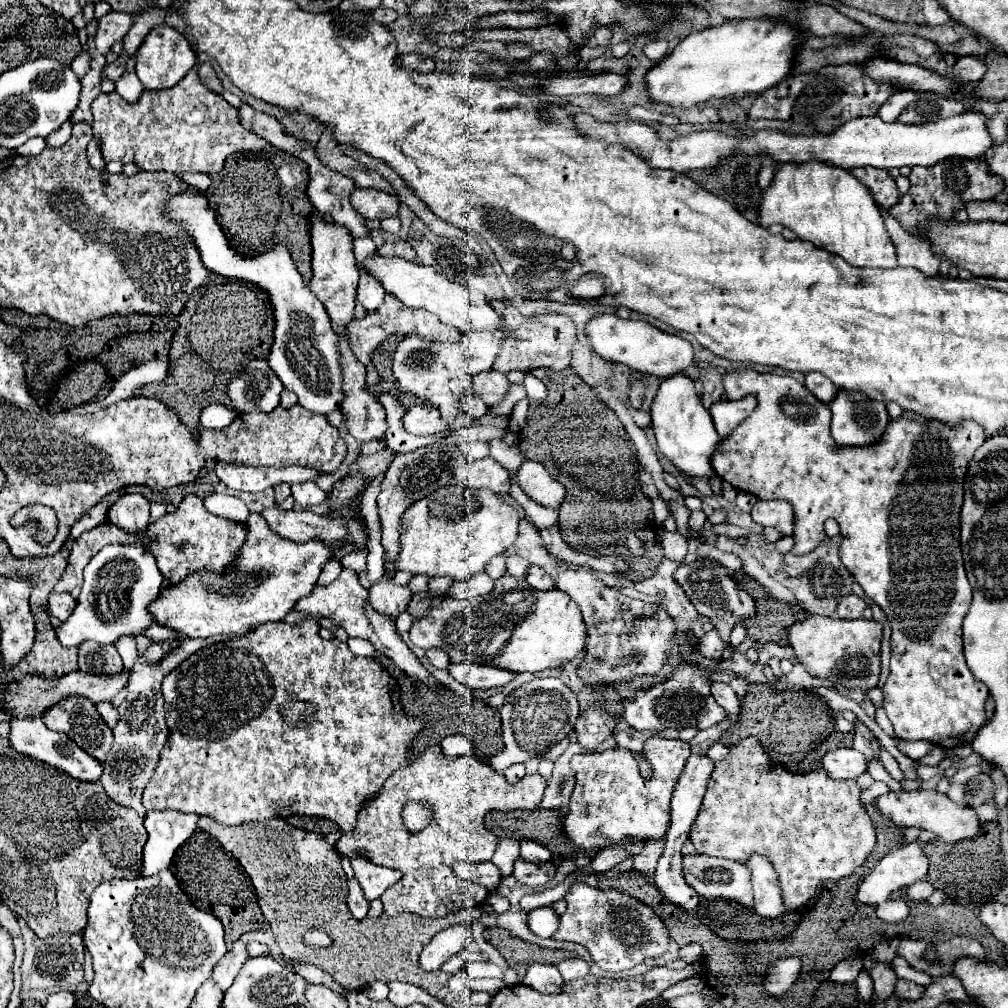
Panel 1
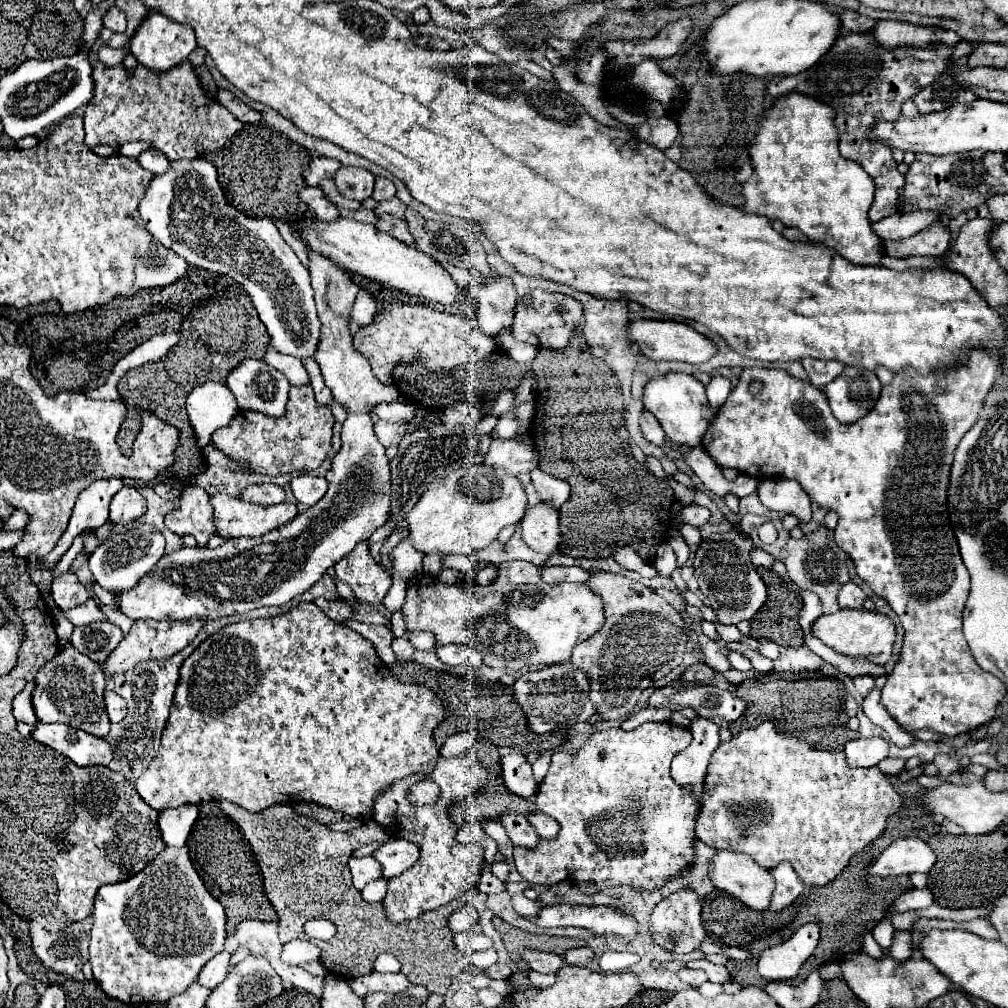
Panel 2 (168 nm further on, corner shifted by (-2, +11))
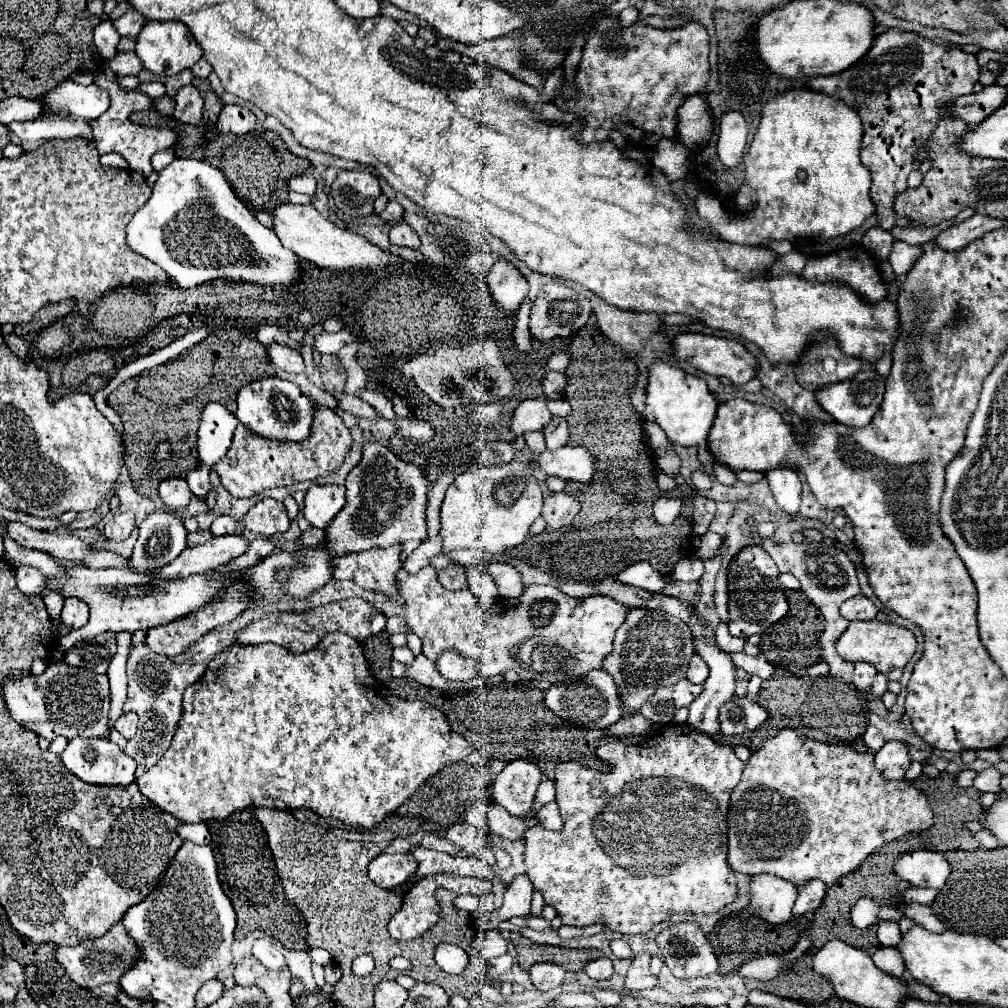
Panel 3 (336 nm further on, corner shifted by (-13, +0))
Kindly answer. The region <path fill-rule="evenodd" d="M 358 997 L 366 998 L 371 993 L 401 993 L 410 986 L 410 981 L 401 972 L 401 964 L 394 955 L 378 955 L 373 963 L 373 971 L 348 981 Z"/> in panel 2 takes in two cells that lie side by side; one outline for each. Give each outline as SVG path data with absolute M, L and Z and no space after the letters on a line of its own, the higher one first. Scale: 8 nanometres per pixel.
M385 953L376 957L373 963L373 970L379 973L401 972L401 964L394 955Z
M371 971L364 975L348 981L350 988L358 997L366 998L371 993L401 993L410 986L410 981L402 972L379 973Z

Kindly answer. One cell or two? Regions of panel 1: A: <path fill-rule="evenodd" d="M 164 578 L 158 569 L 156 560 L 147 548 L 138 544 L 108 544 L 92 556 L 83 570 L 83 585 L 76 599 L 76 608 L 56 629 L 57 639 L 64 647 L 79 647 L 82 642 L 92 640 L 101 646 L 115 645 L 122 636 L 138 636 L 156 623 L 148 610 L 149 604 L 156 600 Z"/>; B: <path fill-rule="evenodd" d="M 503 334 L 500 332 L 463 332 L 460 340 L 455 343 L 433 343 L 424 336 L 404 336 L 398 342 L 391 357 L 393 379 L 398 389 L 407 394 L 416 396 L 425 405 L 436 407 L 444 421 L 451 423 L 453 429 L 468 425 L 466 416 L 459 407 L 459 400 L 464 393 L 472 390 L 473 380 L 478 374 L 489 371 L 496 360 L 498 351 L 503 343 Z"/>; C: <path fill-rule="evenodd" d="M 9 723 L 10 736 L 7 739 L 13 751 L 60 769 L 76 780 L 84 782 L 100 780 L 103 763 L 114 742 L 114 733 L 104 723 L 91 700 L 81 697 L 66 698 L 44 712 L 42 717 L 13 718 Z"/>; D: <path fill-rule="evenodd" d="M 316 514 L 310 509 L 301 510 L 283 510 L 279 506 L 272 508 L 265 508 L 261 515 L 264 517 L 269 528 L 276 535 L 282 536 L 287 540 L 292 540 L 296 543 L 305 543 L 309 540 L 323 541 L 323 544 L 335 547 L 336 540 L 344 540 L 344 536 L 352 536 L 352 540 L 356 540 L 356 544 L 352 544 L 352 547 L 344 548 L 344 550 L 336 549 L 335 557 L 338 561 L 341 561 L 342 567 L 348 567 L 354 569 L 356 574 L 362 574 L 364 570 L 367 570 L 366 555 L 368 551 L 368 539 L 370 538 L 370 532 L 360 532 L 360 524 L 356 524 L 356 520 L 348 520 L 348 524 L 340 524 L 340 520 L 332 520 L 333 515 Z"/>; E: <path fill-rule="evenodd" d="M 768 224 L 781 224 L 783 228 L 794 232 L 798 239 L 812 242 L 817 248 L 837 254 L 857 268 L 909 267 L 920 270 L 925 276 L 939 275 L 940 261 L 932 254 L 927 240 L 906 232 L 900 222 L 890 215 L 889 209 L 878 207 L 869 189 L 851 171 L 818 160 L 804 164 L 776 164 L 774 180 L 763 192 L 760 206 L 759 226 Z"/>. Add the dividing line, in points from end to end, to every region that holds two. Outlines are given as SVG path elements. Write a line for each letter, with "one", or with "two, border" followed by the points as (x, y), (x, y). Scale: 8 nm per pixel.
A: one
B: one
C: two, border (41, 717), (42, 721), (50, 729), (65, 733), (82, 750), (102, 763)
D: two, border (366, 551), (352, 551), (340, 560)
E: two, border (879, 207), (879, 214), (895, 248), (898, 266)

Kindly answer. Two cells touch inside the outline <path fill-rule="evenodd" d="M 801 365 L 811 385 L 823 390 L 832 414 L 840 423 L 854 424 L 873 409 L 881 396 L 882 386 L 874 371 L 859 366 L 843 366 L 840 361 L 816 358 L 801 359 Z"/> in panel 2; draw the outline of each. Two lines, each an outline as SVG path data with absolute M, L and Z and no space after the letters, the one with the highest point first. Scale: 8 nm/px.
M804 358L801 359L801 365L804 367L811 385L820 390L823 390L826 385L836 379L844 370L843 364L835 360Z
M844 366L842 373L824 387L823 396L840 423L854 424L877 404L882 386L874 371Z

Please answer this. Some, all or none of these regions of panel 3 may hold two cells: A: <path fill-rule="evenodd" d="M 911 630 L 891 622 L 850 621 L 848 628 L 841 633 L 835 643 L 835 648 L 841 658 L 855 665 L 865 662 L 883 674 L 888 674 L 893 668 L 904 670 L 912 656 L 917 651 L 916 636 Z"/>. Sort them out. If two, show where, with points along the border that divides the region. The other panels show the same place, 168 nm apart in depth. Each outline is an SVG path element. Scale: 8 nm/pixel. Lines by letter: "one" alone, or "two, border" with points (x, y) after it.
A: one

